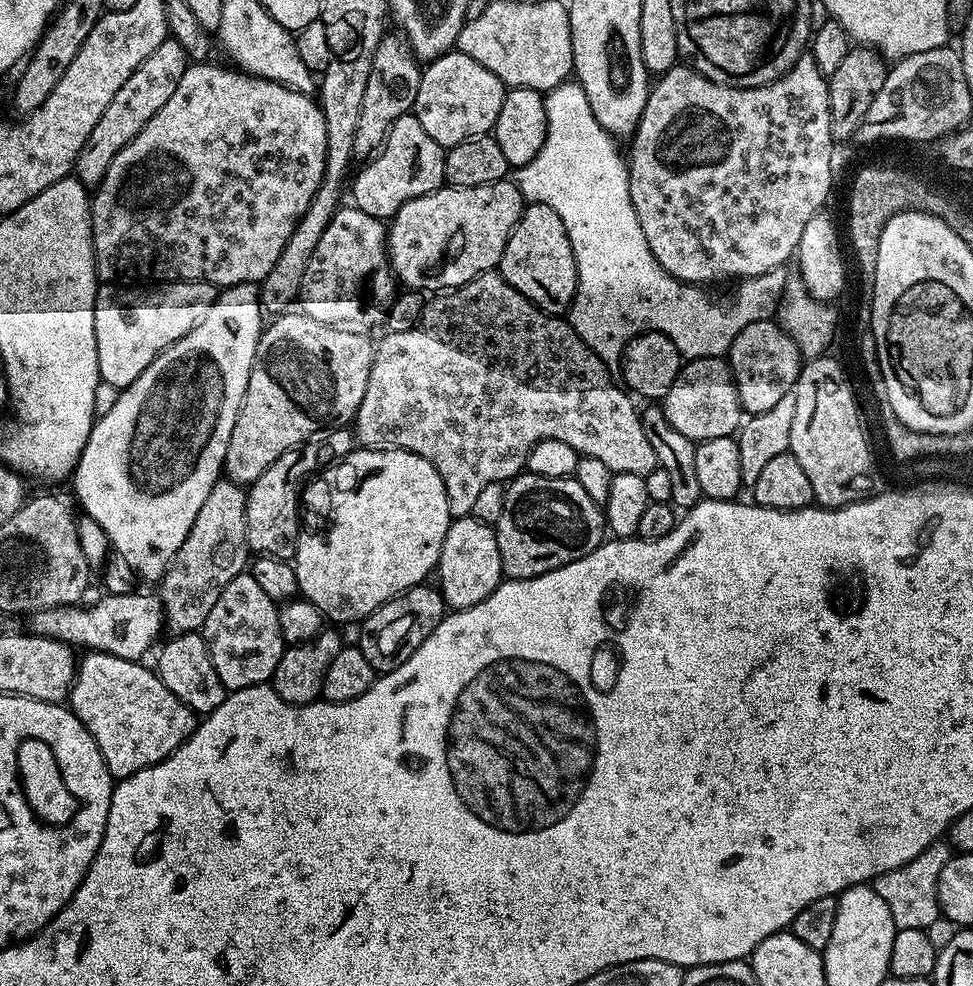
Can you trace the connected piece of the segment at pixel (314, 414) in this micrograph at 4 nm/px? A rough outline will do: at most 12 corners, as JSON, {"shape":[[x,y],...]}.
{"shape":[[303,311],[260,333],[224,468],[248,486],[355,421],[371,335]]}

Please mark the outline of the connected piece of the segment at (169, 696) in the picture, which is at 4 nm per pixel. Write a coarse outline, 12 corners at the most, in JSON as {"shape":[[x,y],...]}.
{"shape":[[89,651],[70,709],[112,777],[162,762],[197,713],[147,663]]}

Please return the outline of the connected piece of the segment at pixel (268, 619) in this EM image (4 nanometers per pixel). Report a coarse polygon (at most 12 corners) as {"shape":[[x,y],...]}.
{"shape":[[250,572],[202,635],[227,691],[271,679],[286,647],[277,603]]}

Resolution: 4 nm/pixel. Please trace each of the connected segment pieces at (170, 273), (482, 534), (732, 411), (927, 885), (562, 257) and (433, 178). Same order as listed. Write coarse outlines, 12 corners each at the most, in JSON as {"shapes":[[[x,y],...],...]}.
{"shapes":[[[189,63],[90,200],[101,281],[259,285],[309,93]],[[453,519],[438,565],[449,609],[478,606],[502,583],[493,525]],[[724,356],[688,360],[662,397],[694,442],[735,437],[742,409]],[[939,840],[872,882],[897,931],[941,917],[937,882],[951,860]],[[528,204],[507,233],[500,277],[563,317],[576,259],[550,206]],[[415,114],[351,181],[351,203],[384,218],[445,183],[445,149]]]}

